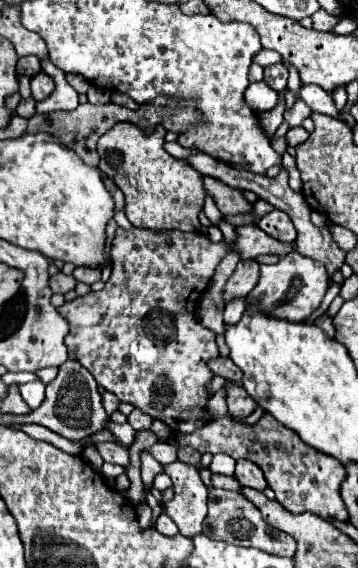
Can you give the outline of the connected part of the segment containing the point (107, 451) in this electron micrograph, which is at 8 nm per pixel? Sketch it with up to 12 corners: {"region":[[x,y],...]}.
{"region":[[85,443],[103,461],[129,465],[129,451],[119,443]]}

